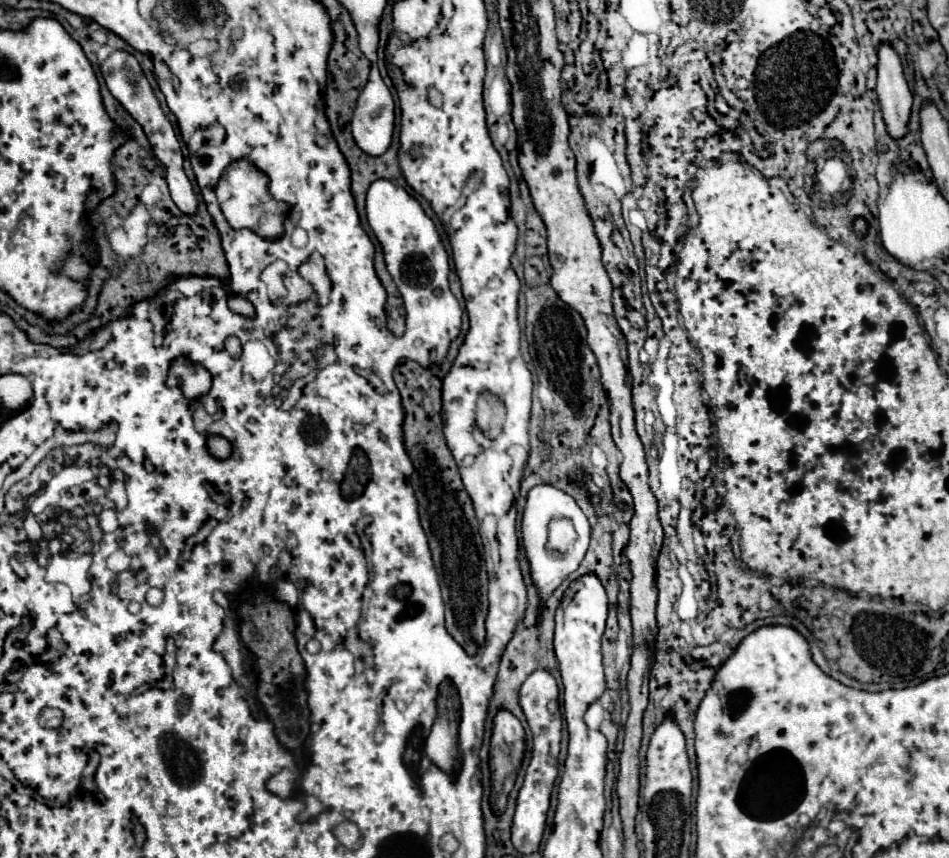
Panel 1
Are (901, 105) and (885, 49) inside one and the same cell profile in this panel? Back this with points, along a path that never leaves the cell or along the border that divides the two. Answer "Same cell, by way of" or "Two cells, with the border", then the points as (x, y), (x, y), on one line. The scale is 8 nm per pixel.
Same cell, by way of (894, 77)

